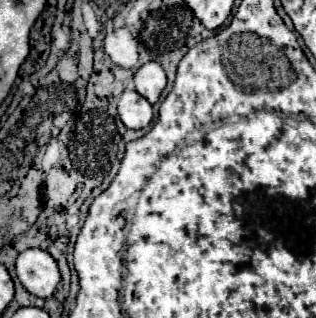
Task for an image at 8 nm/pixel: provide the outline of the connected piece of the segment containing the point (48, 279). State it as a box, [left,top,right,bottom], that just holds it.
[16,248,60,298]

